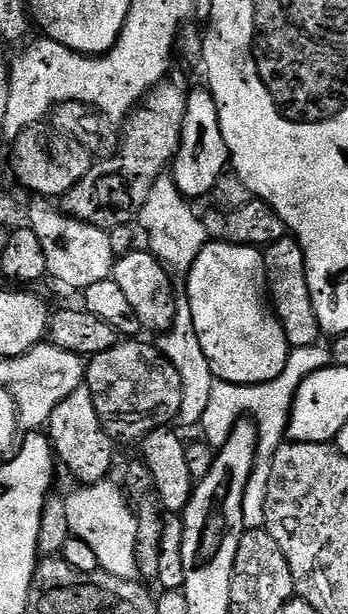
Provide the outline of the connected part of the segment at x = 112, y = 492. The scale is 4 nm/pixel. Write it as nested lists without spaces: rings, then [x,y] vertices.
[[[113,479],[101,480],[99,484],[87,484],[79,487],[79,492],[65,497],[68,510],[68,526],[71,537],[88,542],[98,559],[101,571],[119,576],[125,580],[138,580],[136,566],[136,522],[138,517],[126,493],[113,484]]]

